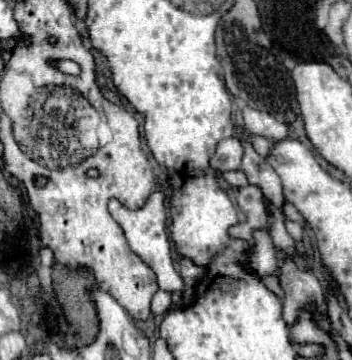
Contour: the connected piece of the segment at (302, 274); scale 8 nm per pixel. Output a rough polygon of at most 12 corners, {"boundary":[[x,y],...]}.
{"boundary":[[284,259],[276,275],[286,293],[284,321],[316,303],[314,319],[330,331],[320,281]]}

